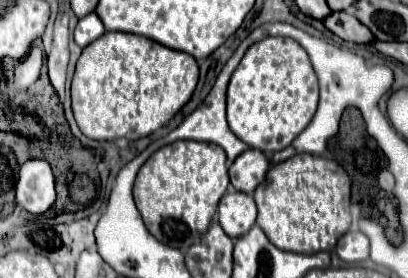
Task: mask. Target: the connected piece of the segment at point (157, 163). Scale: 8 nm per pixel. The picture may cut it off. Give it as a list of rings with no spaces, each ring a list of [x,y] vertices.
[[[176,141],[158,149],[140,167],[134,181],[134,201],[152,237],[186,253],[208,231],[226,187],[228,173],[222,147],[200,141]]]

